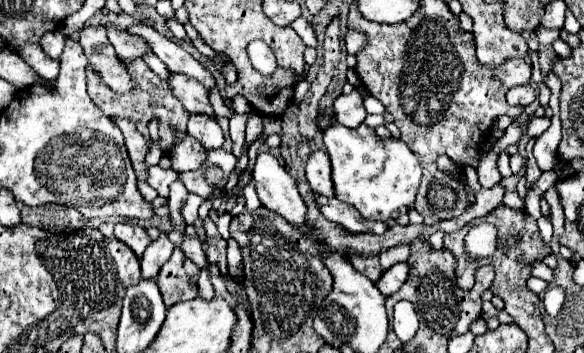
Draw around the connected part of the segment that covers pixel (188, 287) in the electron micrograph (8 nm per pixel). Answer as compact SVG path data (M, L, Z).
M176 246L172 258L160 270L156 284L160 288L166 308L172 308L172 304L182 300L196 298L196 284L184 270L184 252L180 246Z

